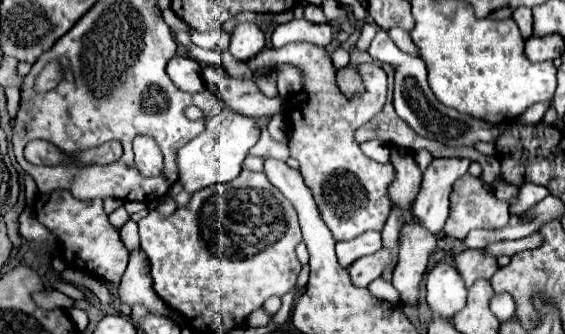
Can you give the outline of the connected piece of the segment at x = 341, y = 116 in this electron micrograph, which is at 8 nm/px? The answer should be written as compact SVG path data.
M303 42L287 44L279 50L263 50L249 60L249 68L255 72L279 62L293 64L305 74L303 90L289 96L285 108L291 130L289 152L291 158L301 164L301 176L311 188L327 228L333 232L335 240L353 240L367 230L383 230L393 206L389 186L395 180L395 168L367 158L355 140L355 130L367 124L385 106L387 74L377 64L361 64L359 72L365 82L365 92L357 100L347 100L335 84L335 70L325 48L315 48L315 44Z

